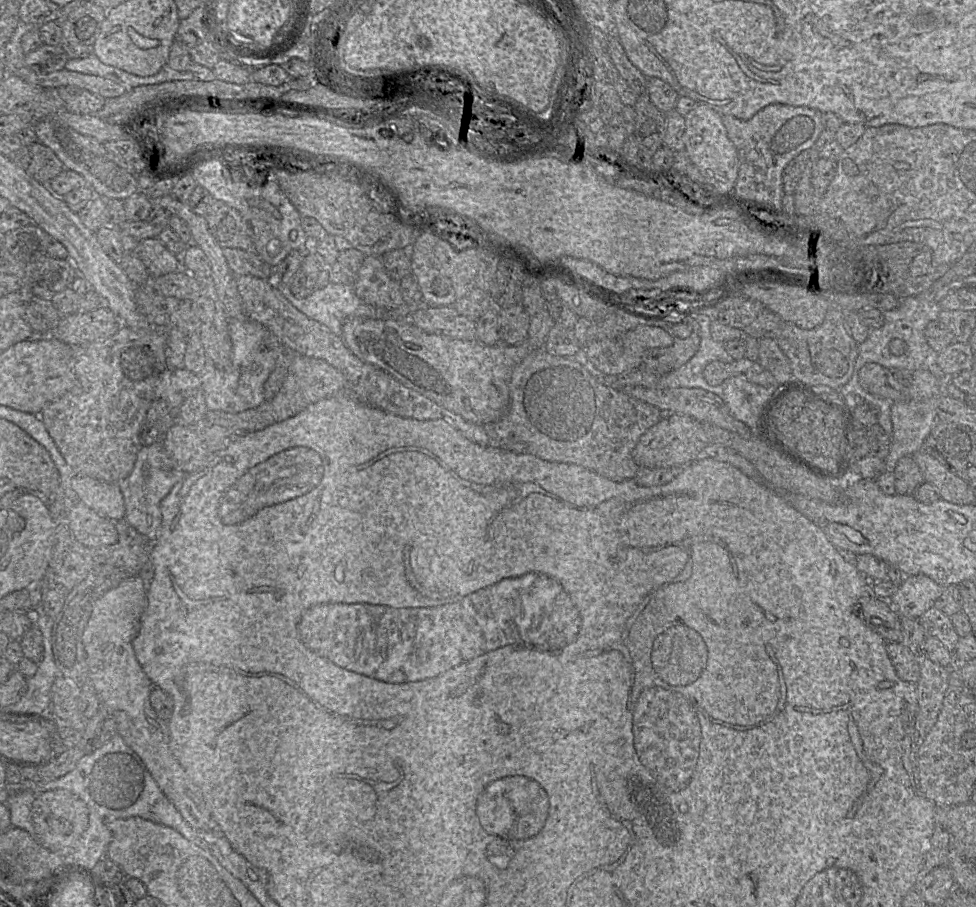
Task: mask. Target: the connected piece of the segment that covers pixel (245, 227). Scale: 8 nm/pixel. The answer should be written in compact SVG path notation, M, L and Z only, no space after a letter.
M212 197L204 218L211 235L222 249L254 251L252 229L236 209Z

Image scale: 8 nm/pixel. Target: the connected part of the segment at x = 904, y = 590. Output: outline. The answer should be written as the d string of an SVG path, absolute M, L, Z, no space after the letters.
M924 574L910 575L905 577L887 601L899 616L918 619L934 605L942 588L943 586Z

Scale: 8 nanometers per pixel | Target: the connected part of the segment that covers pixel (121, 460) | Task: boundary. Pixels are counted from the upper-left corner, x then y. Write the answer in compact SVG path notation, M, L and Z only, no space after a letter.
M122 325L111 337L72 346L72 352L72 369L77 384L45 406L39 417L74 472L74 477L89 476L107 483L117 483L131 472L142 447L142 425L149 407L156 399L158 377L168 369L167 335L159 328L138 330Z

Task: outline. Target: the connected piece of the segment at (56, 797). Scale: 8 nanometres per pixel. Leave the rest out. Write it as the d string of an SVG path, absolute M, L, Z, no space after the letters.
M57 789L36 797L32 804L31 818L43 847L59 856L68 856L89 825L89 809L78 796L68 790Z

